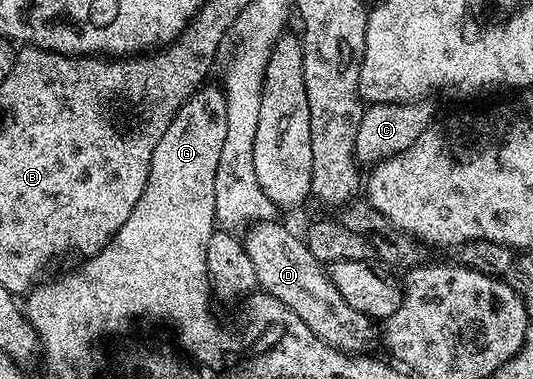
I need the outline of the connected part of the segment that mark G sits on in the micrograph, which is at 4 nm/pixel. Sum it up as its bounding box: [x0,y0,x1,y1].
[26,86,226,356]

